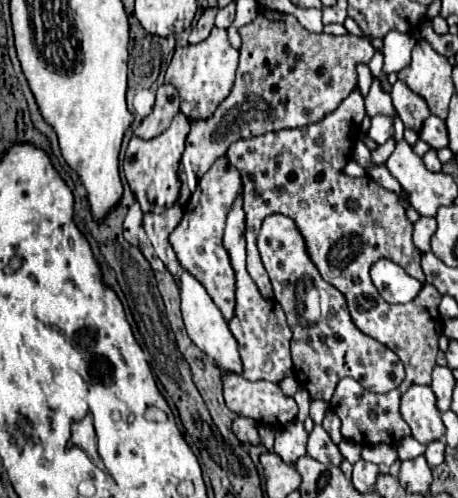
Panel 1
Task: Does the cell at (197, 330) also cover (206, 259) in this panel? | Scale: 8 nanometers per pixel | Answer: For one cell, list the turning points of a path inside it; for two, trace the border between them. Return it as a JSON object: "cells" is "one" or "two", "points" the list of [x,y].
{"cells":"two","points":[[184,270],[188,270],[194,278],[197,278],[204,285],[206,292],[210,294],[216,306],[220,309],[222,316],[228,321]]}

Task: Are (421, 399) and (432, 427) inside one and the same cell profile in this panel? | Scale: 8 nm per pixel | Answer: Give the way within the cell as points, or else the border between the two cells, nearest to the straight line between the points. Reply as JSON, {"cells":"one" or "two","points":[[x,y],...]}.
{"cells":"one","points":[[434,425]]}

